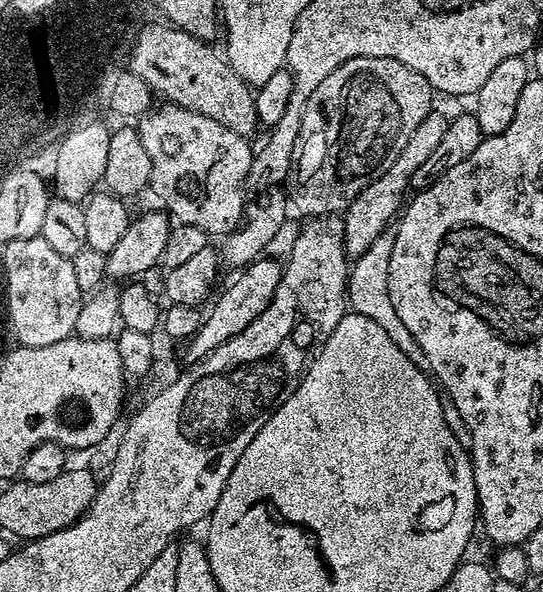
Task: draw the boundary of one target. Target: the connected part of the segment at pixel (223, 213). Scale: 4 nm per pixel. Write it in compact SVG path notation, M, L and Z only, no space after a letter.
M168 101L160 105L146 111L136 124L139 137L147 149L147 157L151 157L151 191L161 198L160 206L177 223L195 225L211 237L228 235L240 225L245 212L245 178L251 169L254 153L254 148L249 147L250 140L219 125L219 121L211 121L211 117L203 117L203 113L188 111Z

